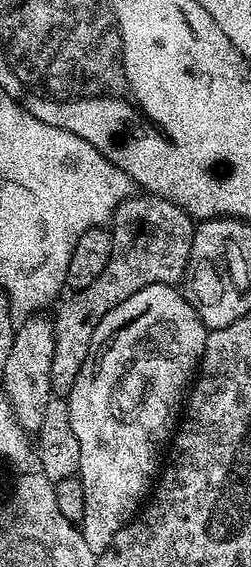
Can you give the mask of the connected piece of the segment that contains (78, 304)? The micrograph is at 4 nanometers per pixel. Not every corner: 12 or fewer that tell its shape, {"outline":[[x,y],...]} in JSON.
{"outline":[[149,192],[112,219],[112,256],[57,303],[50,389],[66,396],[96,324],[181,283],[196,222]]}

